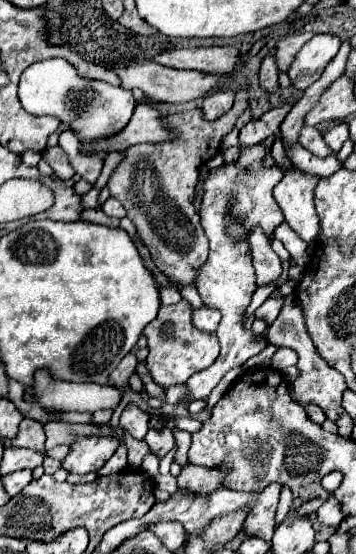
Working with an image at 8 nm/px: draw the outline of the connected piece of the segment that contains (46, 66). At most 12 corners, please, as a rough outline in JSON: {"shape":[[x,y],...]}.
{"shape":[[63,58],[19,82],[29,114],[73,124],[79,142],[123,130],[135,98]]}

